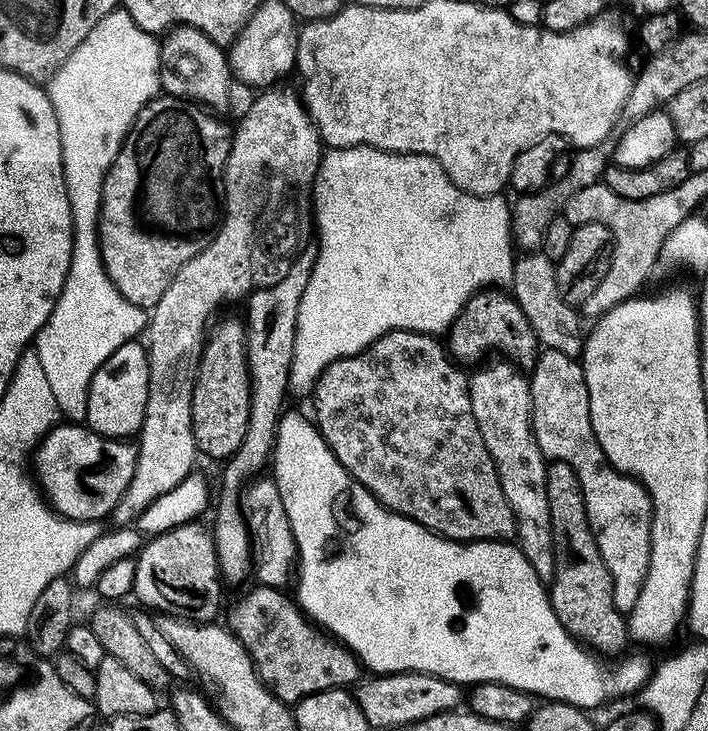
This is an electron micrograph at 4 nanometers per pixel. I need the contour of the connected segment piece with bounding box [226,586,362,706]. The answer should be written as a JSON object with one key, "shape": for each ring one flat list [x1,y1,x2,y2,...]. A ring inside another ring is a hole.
{"shape":[[252,586,233,602,226,619,228,631,248,652,262,683,289,706,322,690,347,689,361,683,362,665,355,654,313,624,286,593,279,588]]}

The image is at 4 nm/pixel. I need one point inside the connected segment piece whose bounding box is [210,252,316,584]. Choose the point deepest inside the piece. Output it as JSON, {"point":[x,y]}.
{"point":[270,330]}

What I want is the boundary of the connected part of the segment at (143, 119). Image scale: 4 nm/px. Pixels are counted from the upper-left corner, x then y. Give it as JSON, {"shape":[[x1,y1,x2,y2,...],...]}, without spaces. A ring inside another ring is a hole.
{"shape":[[157,95,138,114,132,129,114,158,102,186,100,203,100,253,106,274,118,294,134,306,151,310,162,298,166,286,216,236,222,219,224,167,230,154,233,129,209,109,180,100,177,96]]}

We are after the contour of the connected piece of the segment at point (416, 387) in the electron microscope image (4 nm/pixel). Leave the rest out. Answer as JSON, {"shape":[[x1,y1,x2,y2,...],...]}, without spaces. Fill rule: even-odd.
{"shape":[[387,332,379,336,376,341,353,356,344,356,335,360,317,378,316,385,312,387,310,401,316,411,314,423,320,429,320,436,328,443,328,448,338,458,338,462,352,475,366,491,383,507,397,512,407,520,413,520,421,524,428,531,443,536,445,540,457,542,471,542,474,540,502,540,511,541,516,534,514,514,510,510,510,502,506,502,506,494,502,494,502,486,498,482,498,470,490,458,490,450,486,450,486,442,482,442,482,434,478,430,478,422,474,418,474,410,470,406,468,397,468,376,460,373,448,349,443,343,440,344,435,335,426,332]]}

